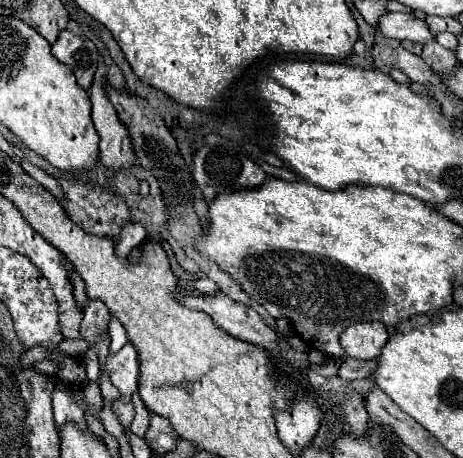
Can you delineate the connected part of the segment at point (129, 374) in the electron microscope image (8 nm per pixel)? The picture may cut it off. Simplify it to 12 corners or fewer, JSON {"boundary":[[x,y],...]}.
{"boundary":[[132,343],[106,359],[106,373],[124,397],[136,393],[138,357]]}

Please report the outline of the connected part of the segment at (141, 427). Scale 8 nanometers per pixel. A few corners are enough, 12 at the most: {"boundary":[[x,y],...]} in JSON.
{"boundary":[[132,395],[136,409],[130,431],[144,437],[150,427],[150,413],[138,395]]}

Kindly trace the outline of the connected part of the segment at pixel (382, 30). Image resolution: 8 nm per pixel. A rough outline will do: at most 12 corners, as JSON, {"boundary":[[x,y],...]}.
{"boundary":[[388,13],[376,29],[382,37],[414,43],[434,41],[424,19]]}

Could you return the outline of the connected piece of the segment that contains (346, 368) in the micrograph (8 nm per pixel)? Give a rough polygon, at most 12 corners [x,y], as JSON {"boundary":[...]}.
{"boundary":[[346,357],[340,363],[338,377],[362,379],[378,367],[378,357],[358,361]]}

